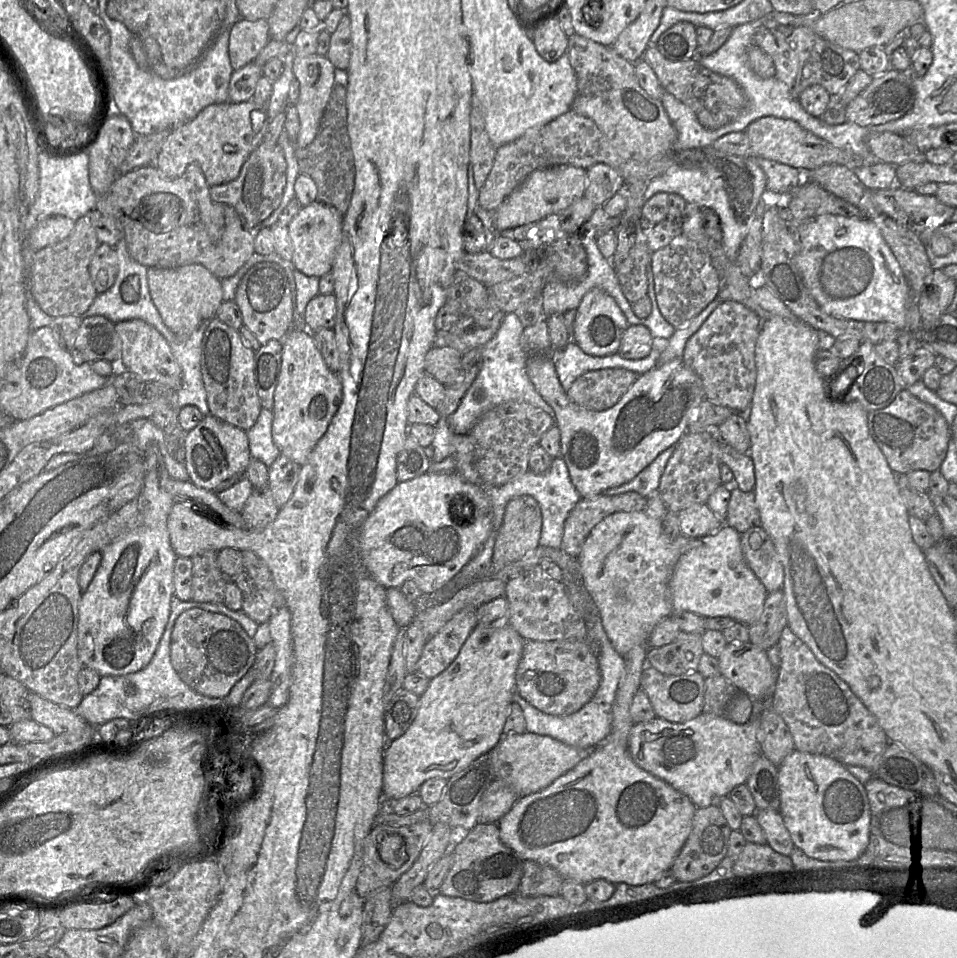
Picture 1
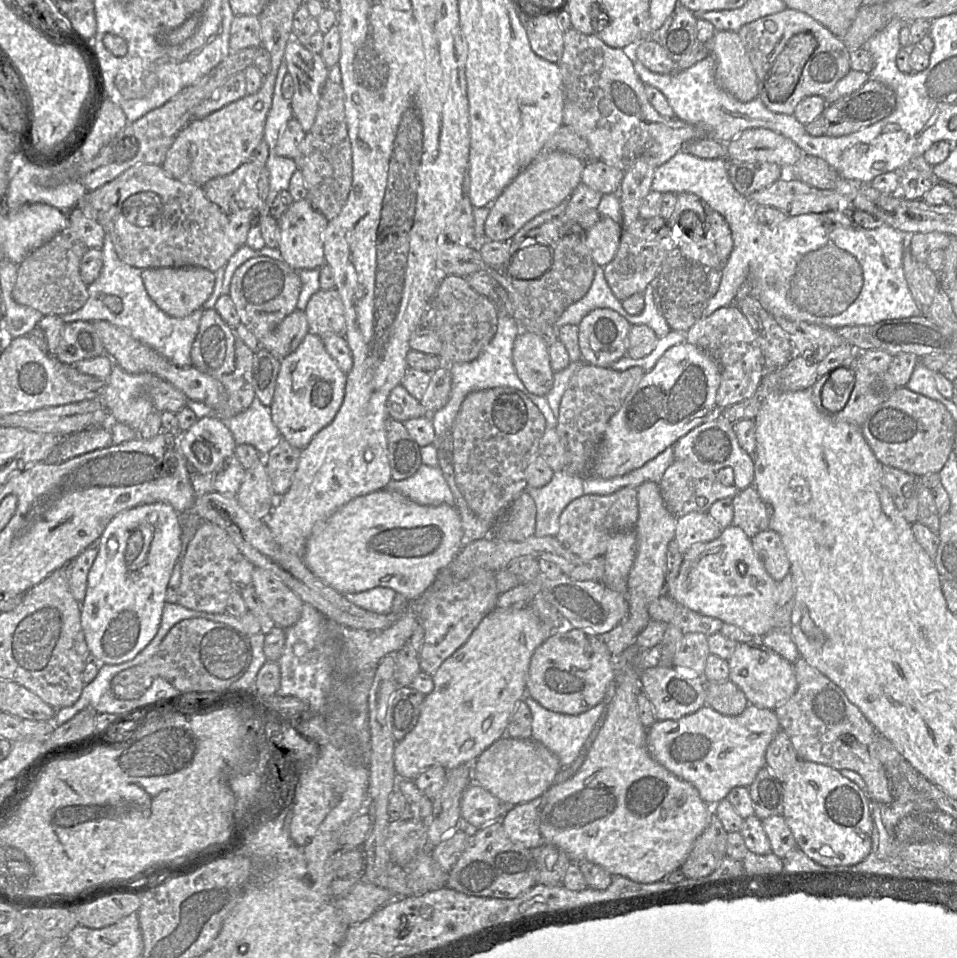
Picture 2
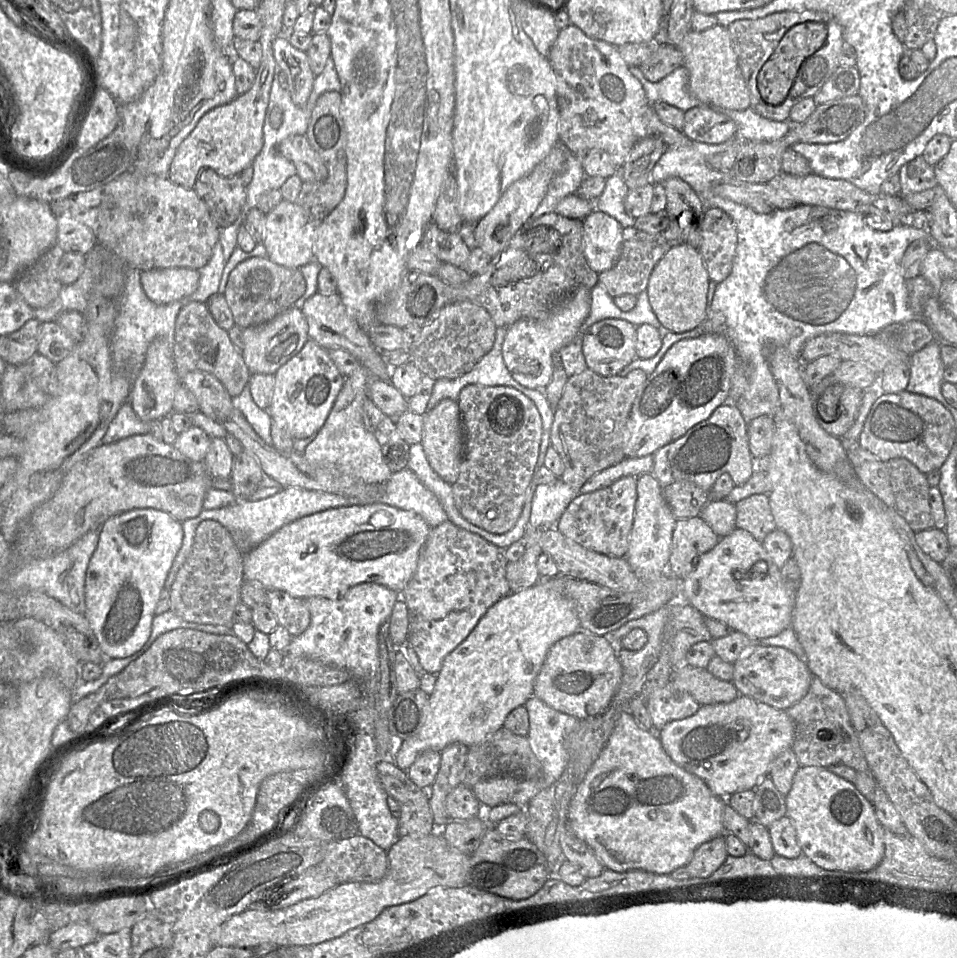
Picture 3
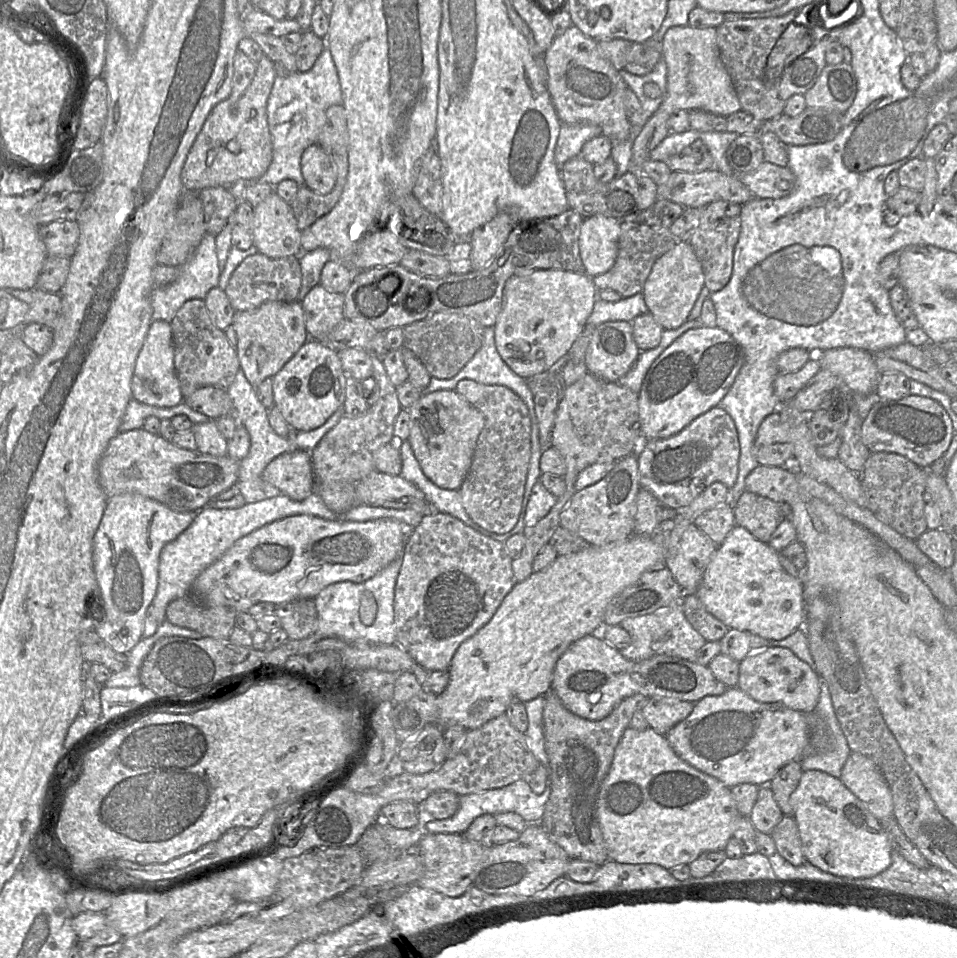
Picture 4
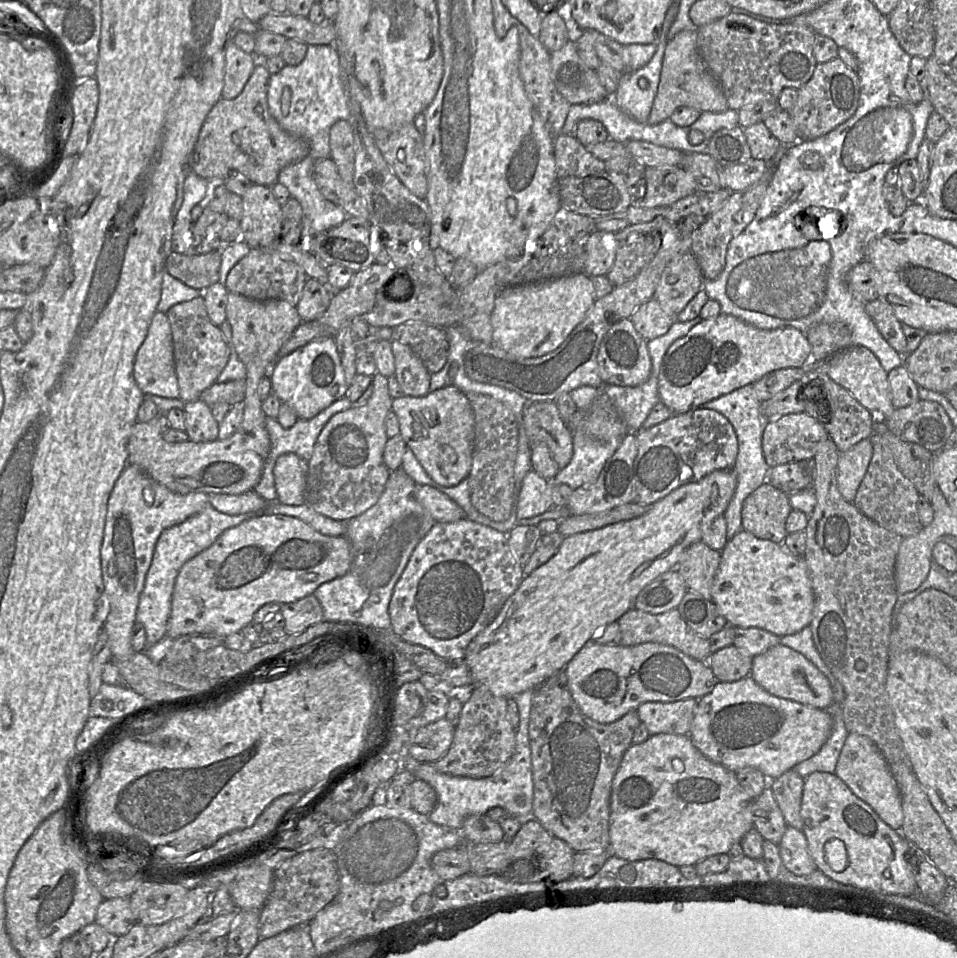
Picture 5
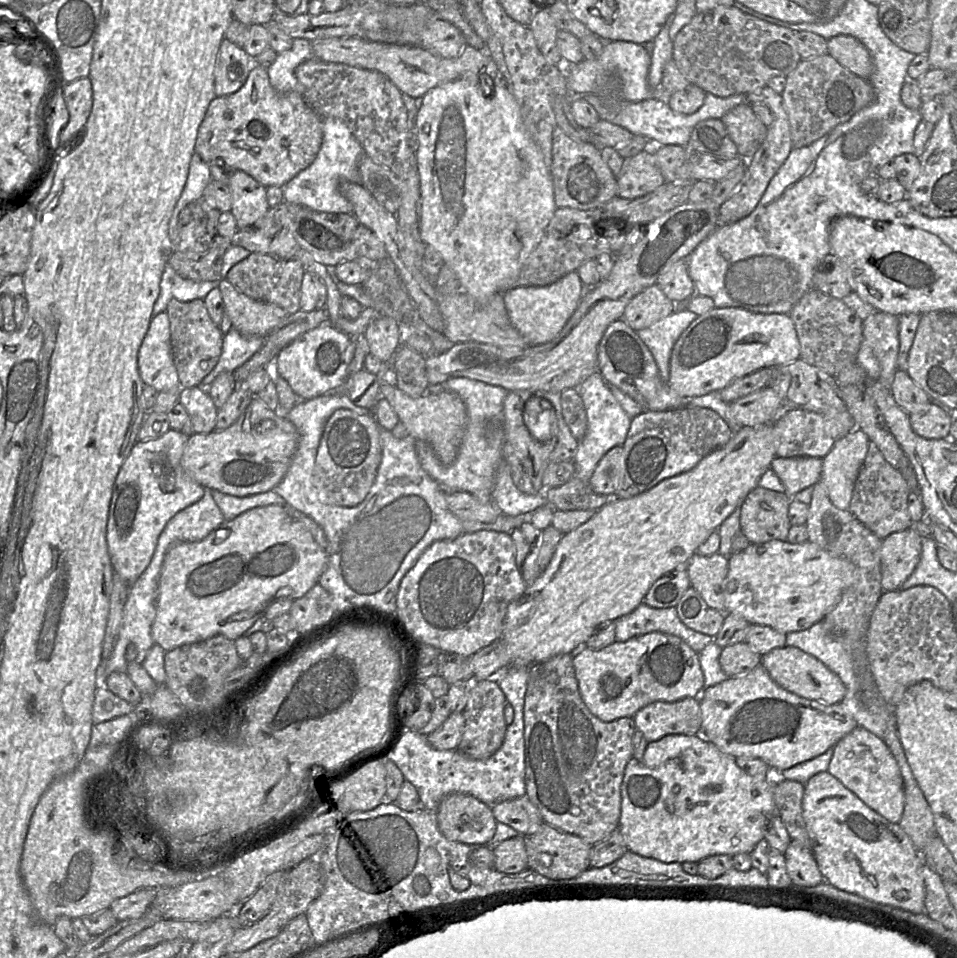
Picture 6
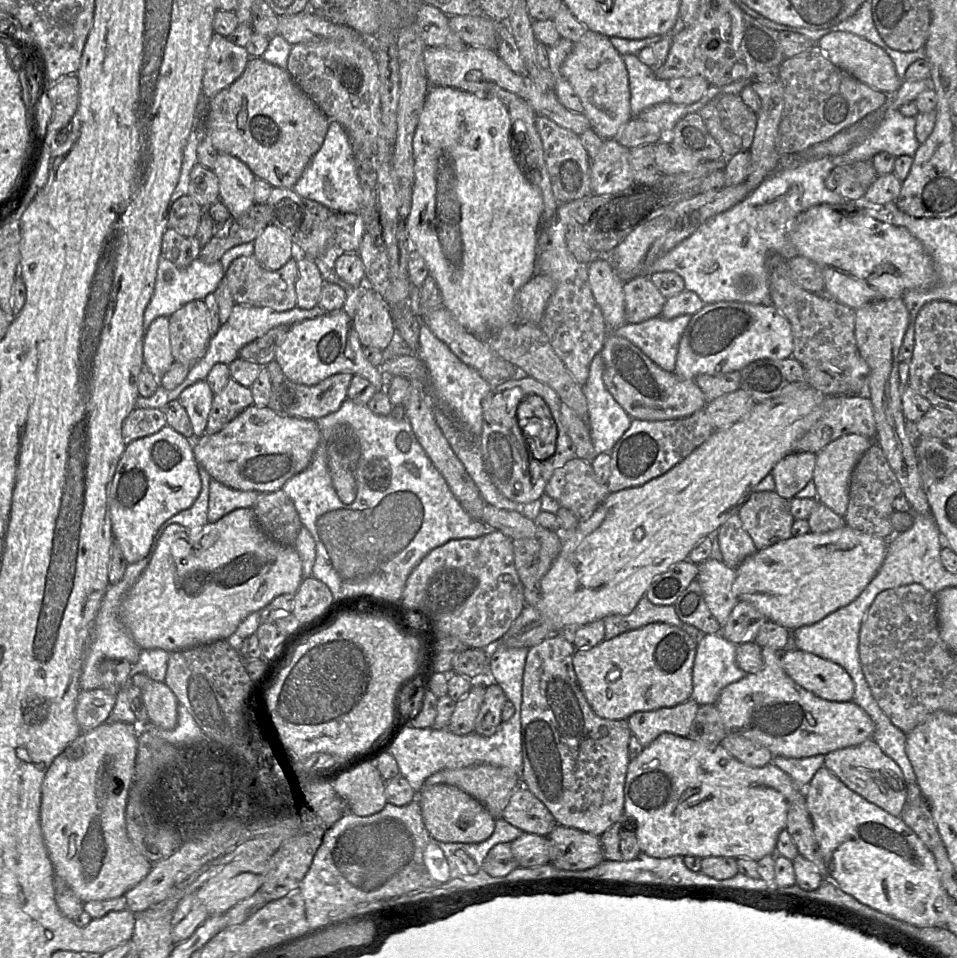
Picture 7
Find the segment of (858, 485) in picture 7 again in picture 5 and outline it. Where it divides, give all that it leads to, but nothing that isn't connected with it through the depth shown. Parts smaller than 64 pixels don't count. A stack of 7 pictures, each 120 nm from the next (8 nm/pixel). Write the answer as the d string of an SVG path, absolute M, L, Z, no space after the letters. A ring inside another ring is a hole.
M874 433L870 441L873 455L853 501L854 505L865 516L893 533L902 537L918 534L924 527L917 508L919 492L898 468L888 445Z

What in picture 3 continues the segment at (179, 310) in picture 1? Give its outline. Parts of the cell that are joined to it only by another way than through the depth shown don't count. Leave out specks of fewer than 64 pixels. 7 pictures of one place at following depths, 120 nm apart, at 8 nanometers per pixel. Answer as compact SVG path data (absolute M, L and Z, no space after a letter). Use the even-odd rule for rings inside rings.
M192 268L150 269L140 272L142 287L150 300L167 305L193 294L199 285L199 271Z

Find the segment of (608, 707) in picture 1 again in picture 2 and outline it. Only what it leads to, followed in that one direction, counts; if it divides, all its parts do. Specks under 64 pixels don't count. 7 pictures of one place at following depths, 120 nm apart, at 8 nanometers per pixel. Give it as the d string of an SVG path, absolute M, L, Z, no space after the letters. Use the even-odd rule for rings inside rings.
M527 694L523 697L523 702L529 707L532 715L531 738L548 748L558 758L562 768L569 766L577 758L595 726L601 724L607 708L603 699L602 702L586 712L568 715L546 709Z

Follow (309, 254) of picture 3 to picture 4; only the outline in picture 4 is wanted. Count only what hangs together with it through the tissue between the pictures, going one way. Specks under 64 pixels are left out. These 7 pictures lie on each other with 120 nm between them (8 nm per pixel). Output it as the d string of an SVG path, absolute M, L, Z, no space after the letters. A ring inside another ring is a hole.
M275 191L254 207L251 235L258 252L270 258L302 253L301 230L290 204Z

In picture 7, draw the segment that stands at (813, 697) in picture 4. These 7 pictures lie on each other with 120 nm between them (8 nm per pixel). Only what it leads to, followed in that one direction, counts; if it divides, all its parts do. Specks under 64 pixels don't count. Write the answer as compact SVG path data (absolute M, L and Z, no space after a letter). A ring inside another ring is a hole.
M797 648L780 652L786 674L804 690L828 701L850 702L854 683L838 664Z

